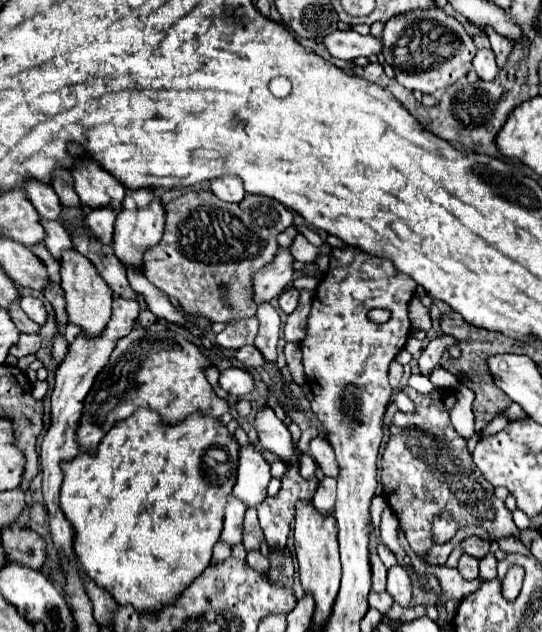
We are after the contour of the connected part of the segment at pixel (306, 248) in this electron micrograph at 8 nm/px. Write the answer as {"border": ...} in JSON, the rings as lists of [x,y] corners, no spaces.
{"border":[[[298,233],[298,237],[294,239],[294,243],[292,243],[290,249],[292,249],[294,259],[296,261],[304,261],[304,263],[314,263],[316,257],[318,257],[318,253],[326,253],[328,255],[328,251],[332,251],[328,243],[324,243],[322,249],[316,249],[312,243],[306,241],[306,237],[302,233]]]}

